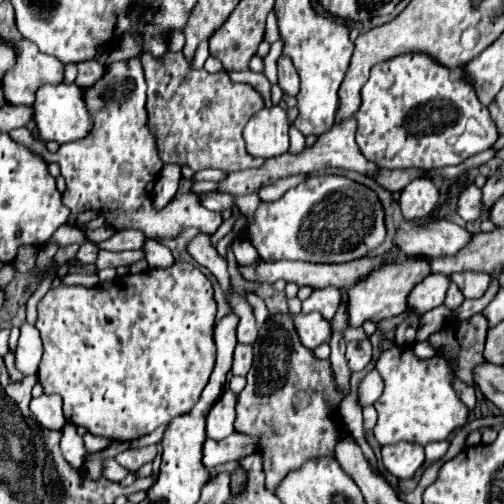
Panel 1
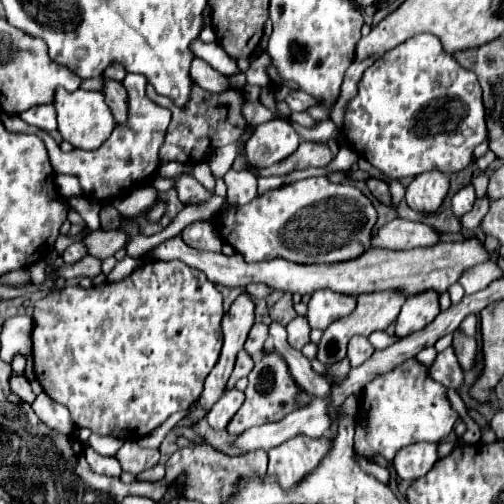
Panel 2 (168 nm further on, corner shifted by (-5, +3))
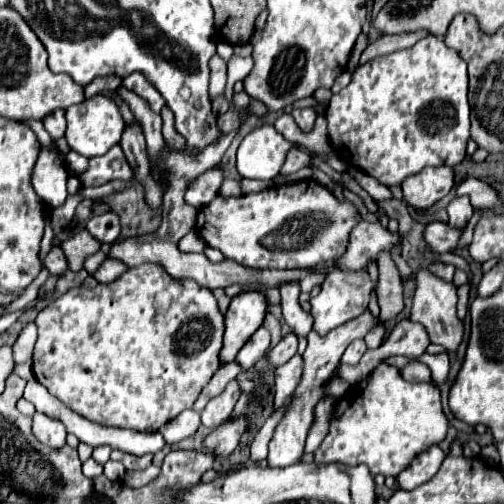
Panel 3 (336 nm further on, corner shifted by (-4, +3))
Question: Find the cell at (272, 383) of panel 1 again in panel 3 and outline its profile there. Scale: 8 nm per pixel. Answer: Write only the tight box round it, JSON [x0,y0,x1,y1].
[204,417,246,459]

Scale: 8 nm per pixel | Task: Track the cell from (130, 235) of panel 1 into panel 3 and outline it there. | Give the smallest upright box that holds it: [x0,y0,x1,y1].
[60,229,100,271]

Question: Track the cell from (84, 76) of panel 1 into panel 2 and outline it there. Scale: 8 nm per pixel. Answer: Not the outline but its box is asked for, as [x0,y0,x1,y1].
[101,77,127,125]

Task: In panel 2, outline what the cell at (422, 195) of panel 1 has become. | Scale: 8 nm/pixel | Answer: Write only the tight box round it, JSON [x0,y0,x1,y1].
[405,171,449,213]

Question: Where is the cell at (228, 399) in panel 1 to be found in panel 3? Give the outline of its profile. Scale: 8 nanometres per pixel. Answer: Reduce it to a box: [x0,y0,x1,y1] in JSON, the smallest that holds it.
[202,381,242,427]

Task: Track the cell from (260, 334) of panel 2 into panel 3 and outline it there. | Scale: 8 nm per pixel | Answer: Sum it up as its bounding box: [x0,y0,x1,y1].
[234,327,270,369]

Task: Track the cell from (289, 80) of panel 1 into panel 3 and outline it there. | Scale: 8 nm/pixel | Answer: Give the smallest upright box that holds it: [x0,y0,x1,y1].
[292,109,316,133]

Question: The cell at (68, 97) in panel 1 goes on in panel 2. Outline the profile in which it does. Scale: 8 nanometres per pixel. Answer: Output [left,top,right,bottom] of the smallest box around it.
[53,89,117,149]

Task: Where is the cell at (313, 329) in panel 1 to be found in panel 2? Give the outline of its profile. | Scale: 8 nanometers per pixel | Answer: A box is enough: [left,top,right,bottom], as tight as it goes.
[287,317,311,349]

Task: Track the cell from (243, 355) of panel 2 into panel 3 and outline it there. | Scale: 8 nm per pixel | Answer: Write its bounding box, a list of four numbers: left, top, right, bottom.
[192,361,240,411]

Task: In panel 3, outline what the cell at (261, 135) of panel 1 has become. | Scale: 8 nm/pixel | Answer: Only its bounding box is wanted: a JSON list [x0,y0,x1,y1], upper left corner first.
[238,125,294,179]

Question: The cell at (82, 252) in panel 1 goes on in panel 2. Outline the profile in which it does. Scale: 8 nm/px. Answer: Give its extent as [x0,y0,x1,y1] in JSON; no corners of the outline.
[63,241,87,263]

